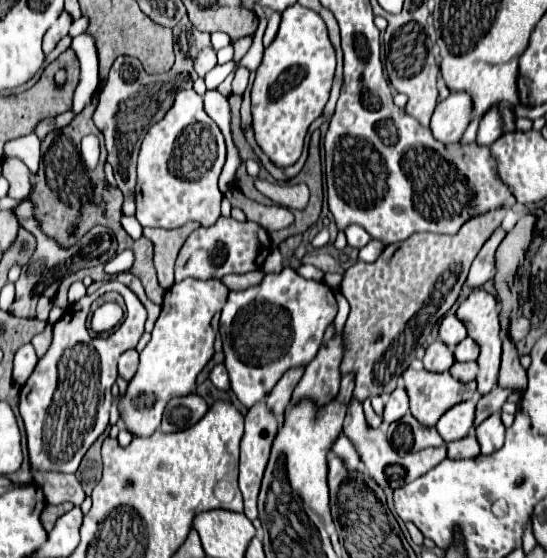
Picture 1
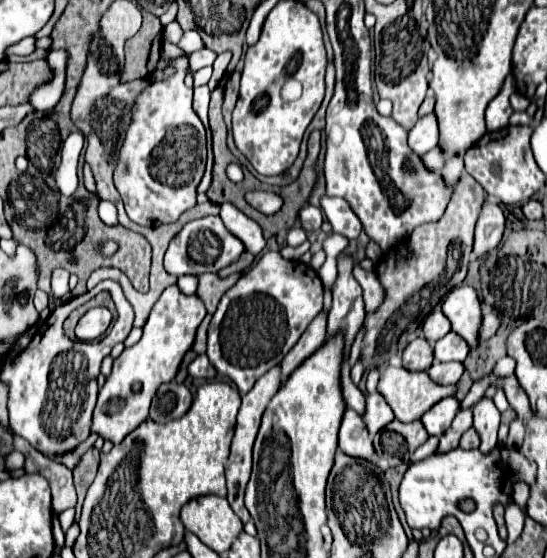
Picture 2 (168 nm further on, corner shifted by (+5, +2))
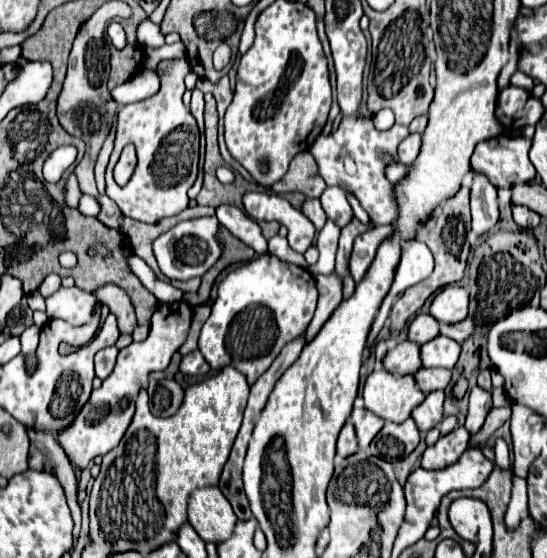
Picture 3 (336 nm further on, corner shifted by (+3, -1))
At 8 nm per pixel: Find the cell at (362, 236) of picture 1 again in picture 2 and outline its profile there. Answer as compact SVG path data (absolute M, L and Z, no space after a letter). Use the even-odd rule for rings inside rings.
M322 196L320 198L320 208L324 210L326 220L332 224L332 230L346 236L348 240L358 238L362 224L358 220L358 216L350 210L350 204L344 198L336 198L336 196Z

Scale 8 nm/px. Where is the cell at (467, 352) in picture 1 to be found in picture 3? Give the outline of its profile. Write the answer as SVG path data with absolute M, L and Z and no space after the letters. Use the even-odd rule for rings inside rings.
M440 335L436 341L428 341L426 345L420 347L422 353L422 365L424 367L446 367L452 369L458 363L460 357L460 343L454 339Z

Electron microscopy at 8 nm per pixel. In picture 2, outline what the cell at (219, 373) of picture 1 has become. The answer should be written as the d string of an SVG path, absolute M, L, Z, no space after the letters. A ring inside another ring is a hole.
M202 354L202 356L196 356L196 360L190 362L188 374L194 376L194 378L206 378L206 380L212 380L212 378L216 376L216 370L214 370L214 366L208 362L208 356Z

